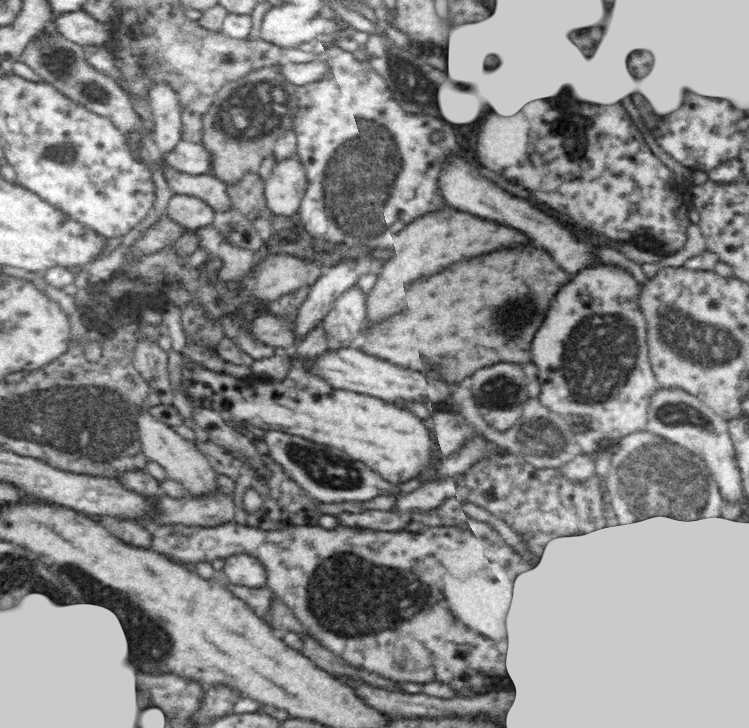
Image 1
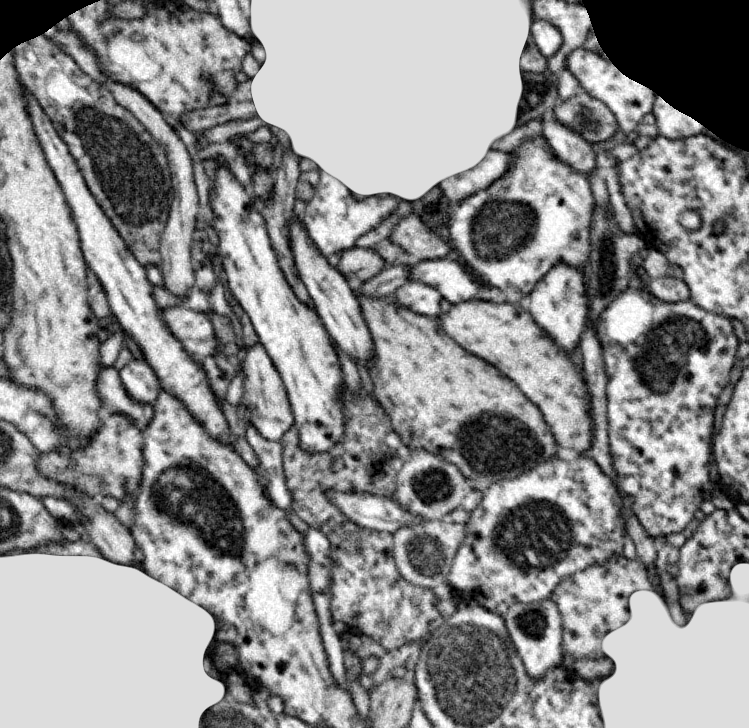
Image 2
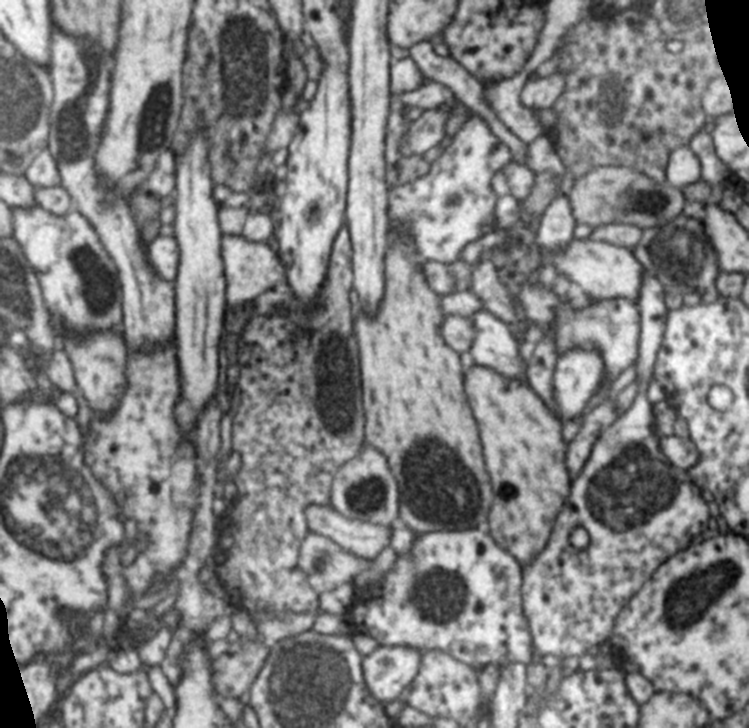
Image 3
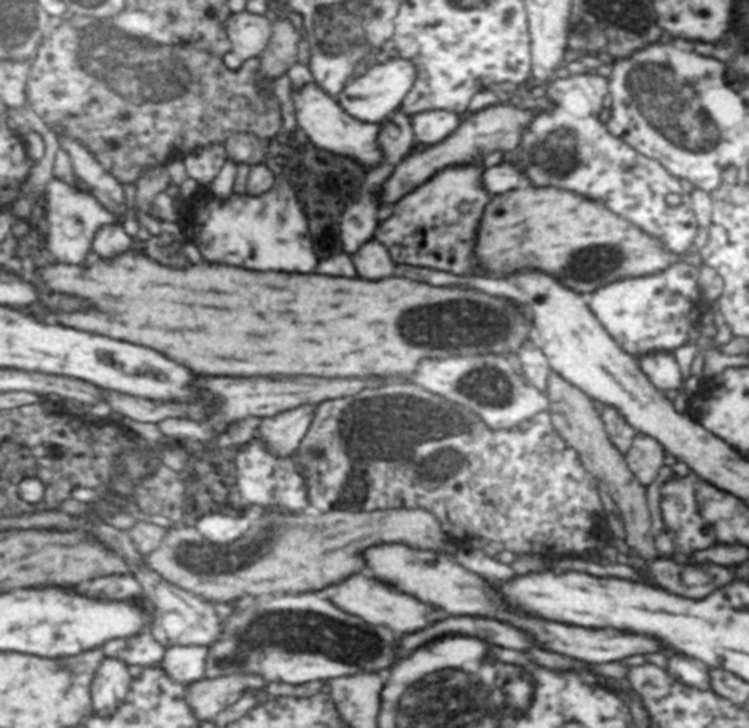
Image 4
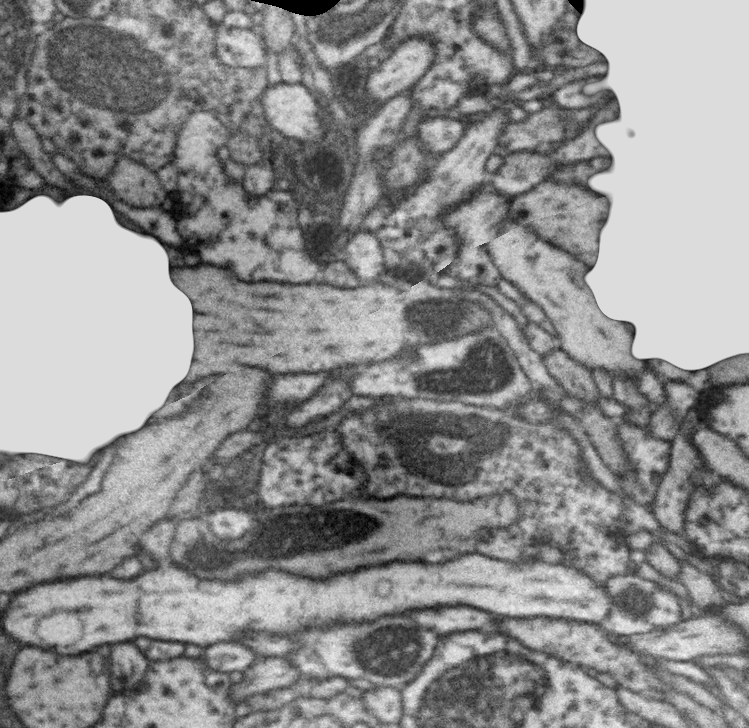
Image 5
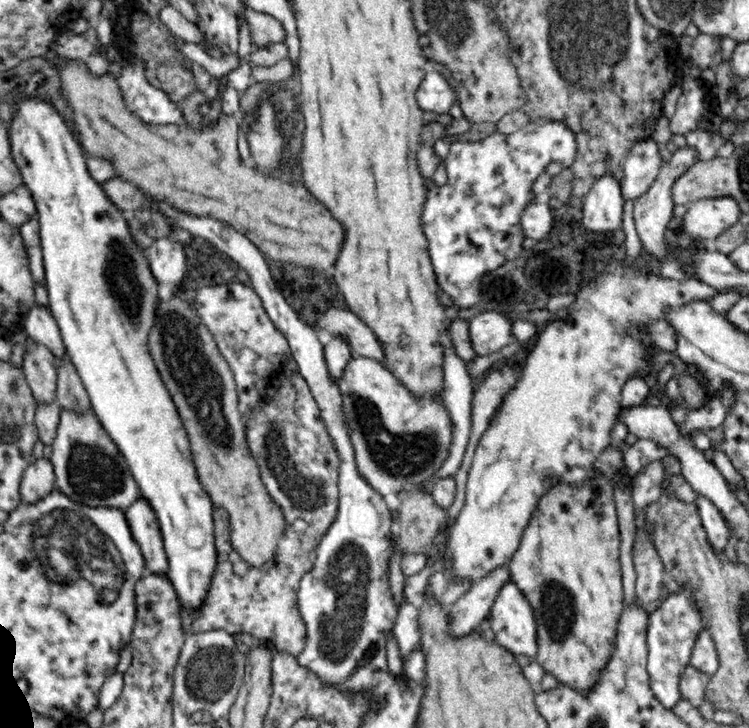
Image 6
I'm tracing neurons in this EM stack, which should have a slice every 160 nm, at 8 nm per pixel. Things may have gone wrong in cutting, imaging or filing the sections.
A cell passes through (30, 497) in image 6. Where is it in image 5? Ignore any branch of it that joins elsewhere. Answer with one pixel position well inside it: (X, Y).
(384, 702)

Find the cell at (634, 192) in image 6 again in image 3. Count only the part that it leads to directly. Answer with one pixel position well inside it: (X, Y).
(683, 169)

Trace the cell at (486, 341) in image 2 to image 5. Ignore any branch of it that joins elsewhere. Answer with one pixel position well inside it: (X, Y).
(597, 218)

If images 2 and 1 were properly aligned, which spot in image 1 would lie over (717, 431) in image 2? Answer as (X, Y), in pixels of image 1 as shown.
(647, 142)

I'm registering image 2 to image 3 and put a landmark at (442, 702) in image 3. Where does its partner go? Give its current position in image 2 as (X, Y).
(598, 626)

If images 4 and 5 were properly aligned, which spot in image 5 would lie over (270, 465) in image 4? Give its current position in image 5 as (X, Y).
(283, 459)

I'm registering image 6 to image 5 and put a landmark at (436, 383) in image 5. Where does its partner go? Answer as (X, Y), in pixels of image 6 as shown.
(365, 418)

